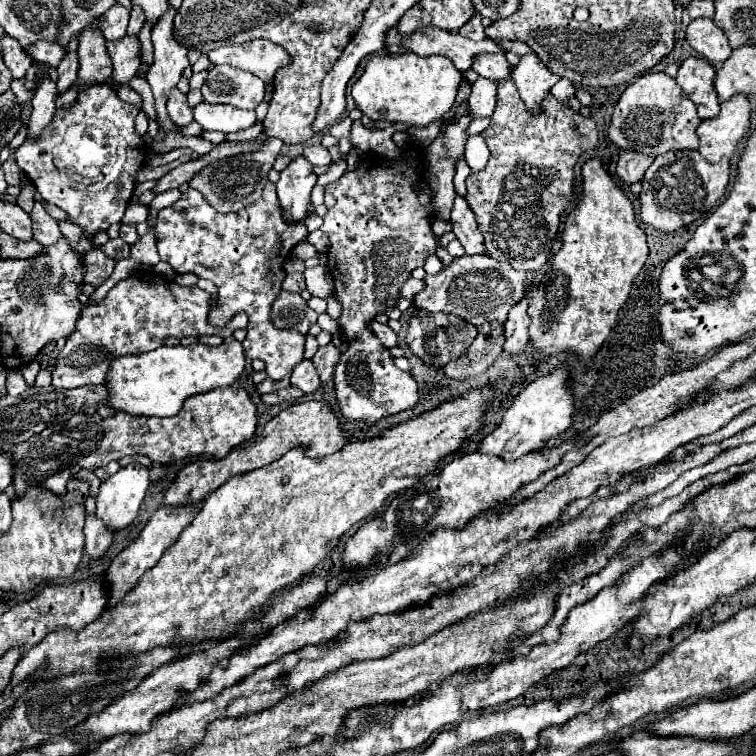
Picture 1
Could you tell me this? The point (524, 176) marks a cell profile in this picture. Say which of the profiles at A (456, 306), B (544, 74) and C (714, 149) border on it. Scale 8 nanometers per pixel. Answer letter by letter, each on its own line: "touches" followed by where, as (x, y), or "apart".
A: touches (506, 262)
B: touches (524, 103)
C: apart

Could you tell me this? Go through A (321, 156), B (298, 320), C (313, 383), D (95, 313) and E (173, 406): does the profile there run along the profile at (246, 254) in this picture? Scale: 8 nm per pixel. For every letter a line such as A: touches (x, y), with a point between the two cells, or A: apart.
A: apart
B: touches (277, 326)
C: touches (296, 366)
D: touches (228, 321)
E: touches (243, 350)

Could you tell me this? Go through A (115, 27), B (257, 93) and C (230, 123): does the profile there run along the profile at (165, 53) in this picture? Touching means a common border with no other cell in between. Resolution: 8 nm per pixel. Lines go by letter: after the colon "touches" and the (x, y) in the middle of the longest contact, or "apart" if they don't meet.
A: apart
B: apart
C: touches (198, 124)

